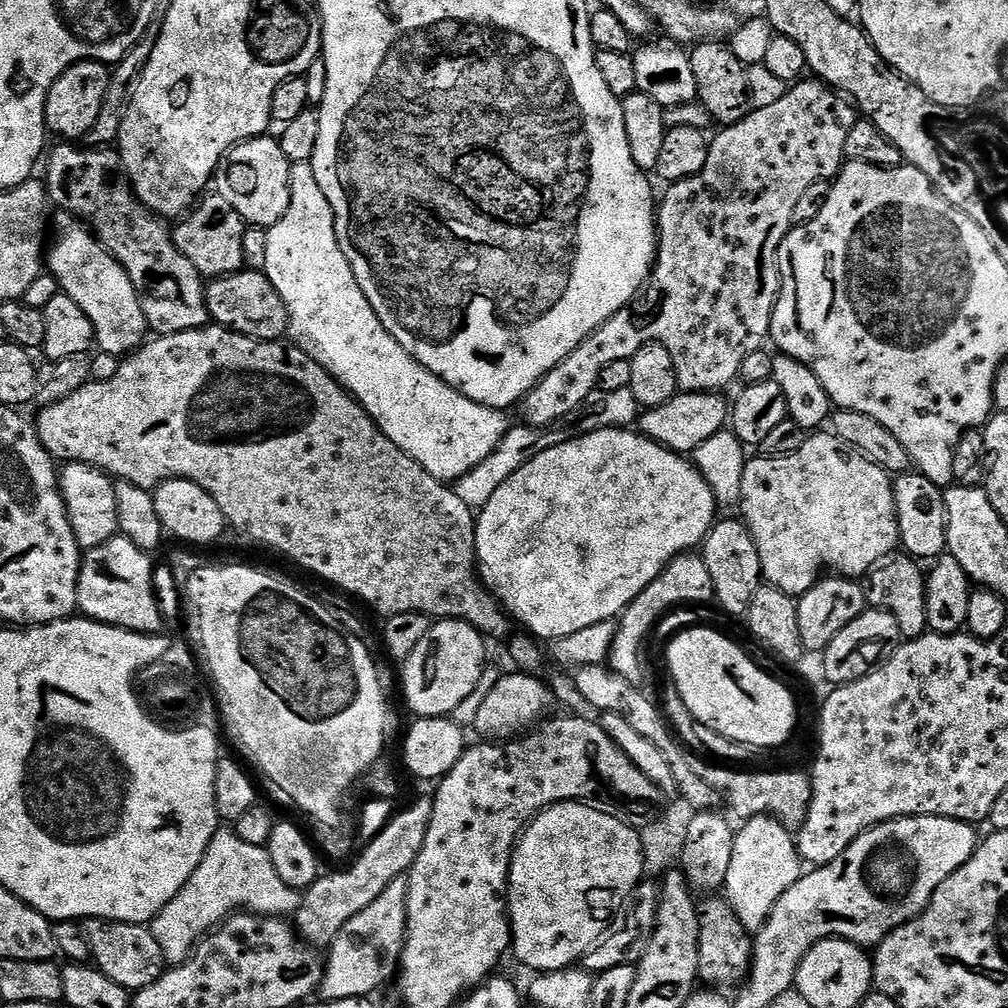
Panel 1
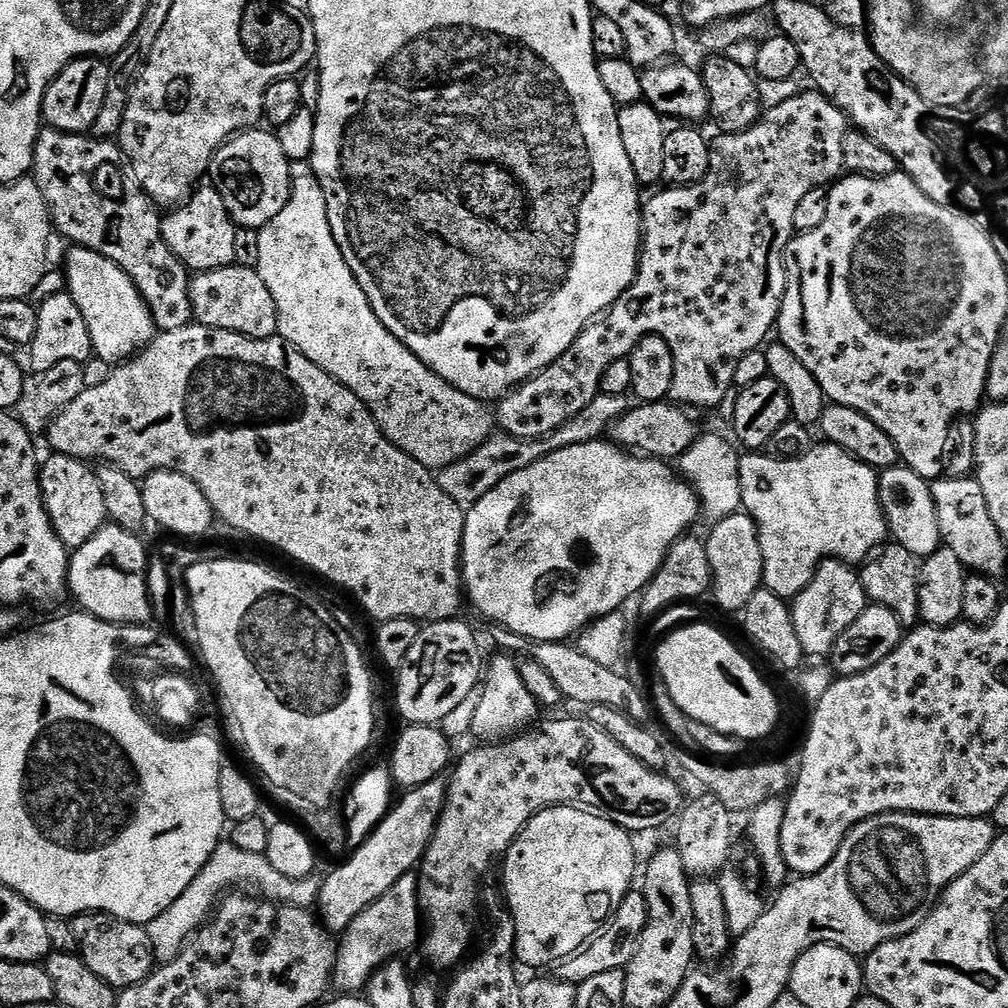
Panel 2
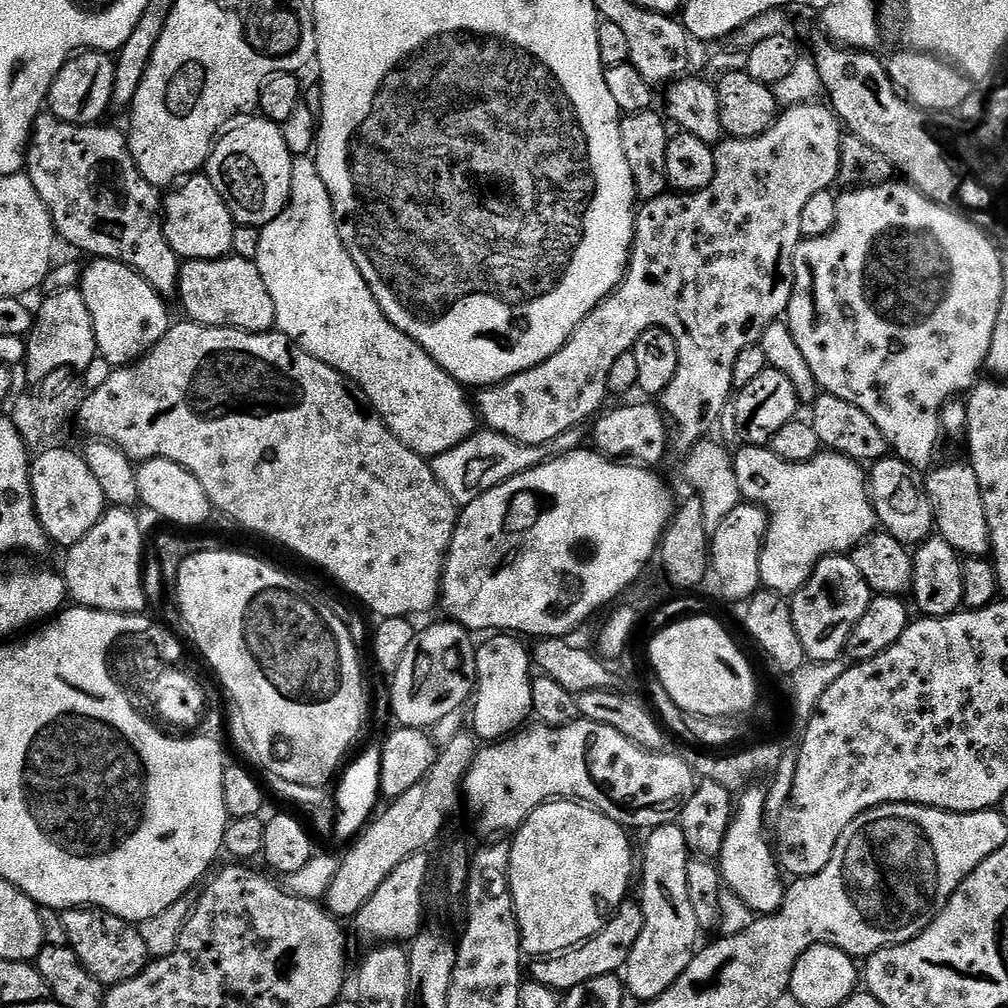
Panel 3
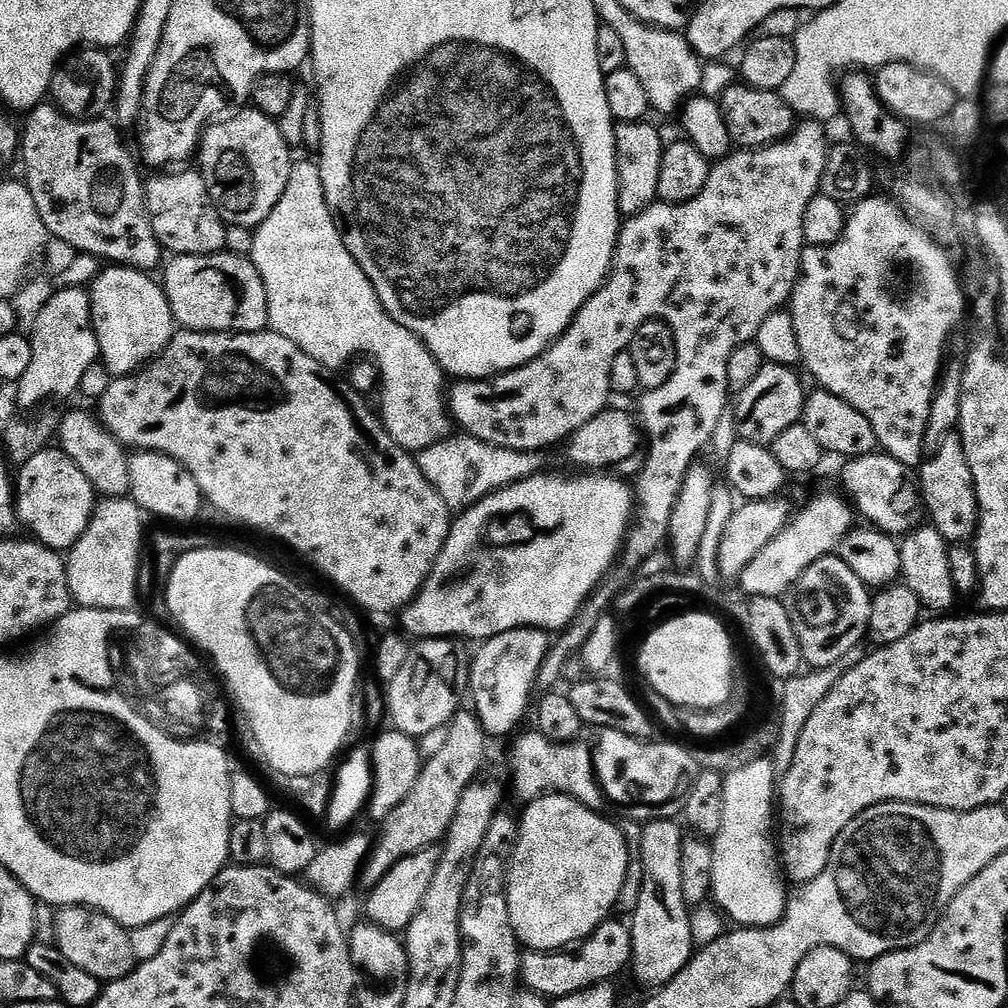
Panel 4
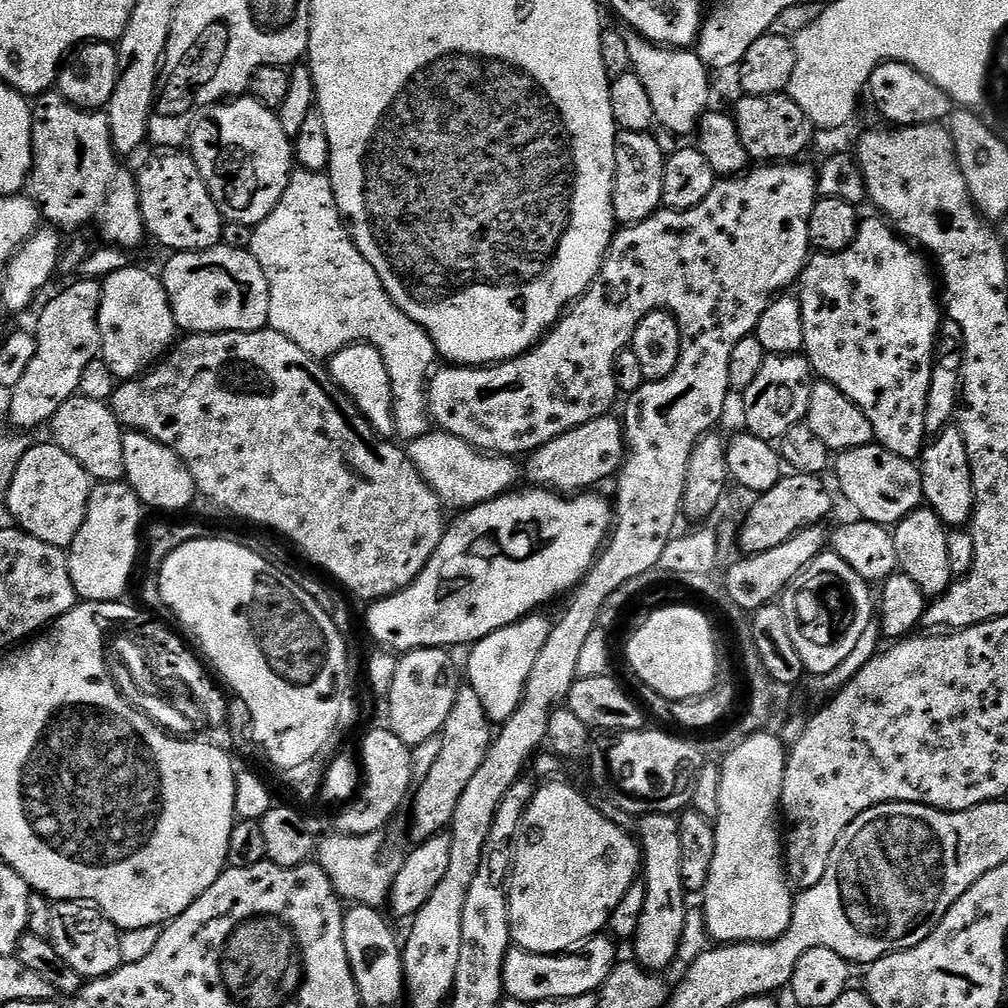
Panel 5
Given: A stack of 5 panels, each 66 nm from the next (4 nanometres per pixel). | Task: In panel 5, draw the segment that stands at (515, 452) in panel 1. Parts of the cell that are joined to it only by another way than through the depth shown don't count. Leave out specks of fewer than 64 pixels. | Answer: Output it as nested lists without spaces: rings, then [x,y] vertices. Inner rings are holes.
[[[429,430],[424,435],[407,441],[406,451],[420,477],[428,483],[441,505],[449,509],[477,508],[480,504],[485,504],[488,500],[498,498],[517,487],[517,461],[513,457],[485,454],[479,448],[462,442],[462,438],[454,438],[454,434],[449,432]]]

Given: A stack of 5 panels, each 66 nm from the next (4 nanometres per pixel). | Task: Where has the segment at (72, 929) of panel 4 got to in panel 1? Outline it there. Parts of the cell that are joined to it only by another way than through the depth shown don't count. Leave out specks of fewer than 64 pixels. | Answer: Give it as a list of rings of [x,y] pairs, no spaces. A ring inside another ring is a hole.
[[[86,920],[82,927],[91,963],[102,974],[106,974],[106,978],[118,982],[118,986],[135,994],[162,978],[166,961],[162,946],[158,946],[158,938],[154,938],[151,927],[142,924],[118,924],[107,920]]]

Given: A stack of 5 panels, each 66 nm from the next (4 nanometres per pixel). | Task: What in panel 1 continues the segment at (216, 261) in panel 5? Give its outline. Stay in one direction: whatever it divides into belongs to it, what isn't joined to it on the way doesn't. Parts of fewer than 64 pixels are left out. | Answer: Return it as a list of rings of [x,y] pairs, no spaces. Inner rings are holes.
[[[241,270],[233,276],[217,276],[205,287],[204,301],[209,317],[219,327],[228,328],[255,340],[284,340],[288,311],[274,286],[263,272]]]

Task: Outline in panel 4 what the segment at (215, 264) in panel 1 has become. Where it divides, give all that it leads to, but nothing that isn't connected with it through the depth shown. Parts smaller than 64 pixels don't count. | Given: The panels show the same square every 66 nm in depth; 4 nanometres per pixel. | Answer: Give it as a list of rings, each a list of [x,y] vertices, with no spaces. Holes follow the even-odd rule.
[[[184,170],[173,171],[176,172],[173,176],[164,176],[168,174],[153,175],[156,177],[152,181],[149,179],[144,186],[144,197],[148,203],[150,222],[154,226],[154,234],[158,238],[161,249],[168,251],[169,248],[169,253],[178,256],[205,256],[206,254],[225,251],[224,243],[228,228],[219,208],[212,201],[204,177],[196,170],[192,170],[192,172],[180,171]]]

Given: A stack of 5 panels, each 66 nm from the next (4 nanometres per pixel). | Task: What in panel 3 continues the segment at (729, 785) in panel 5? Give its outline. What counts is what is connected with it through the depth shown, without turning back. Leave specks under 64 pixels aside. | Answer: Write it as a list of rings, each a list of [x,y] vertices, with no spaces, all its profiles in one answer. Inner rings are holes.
[[[749,786],[739,793],[734,804],[732,824],[728,827],[726,840],[722,842],[722,850],[718,857],[720,879],[723,887],[732,892],[740,899],[747,908],[752,909],[756,914],[767,914],[776,912],[782,906],[786,891],[786,880],[782,875],[782,869],[775,855],[768,854],[765,860],[756,860],[760,848],[769,847],[770,840],[764,837],[764,798],[766,795],[763,787]]]

